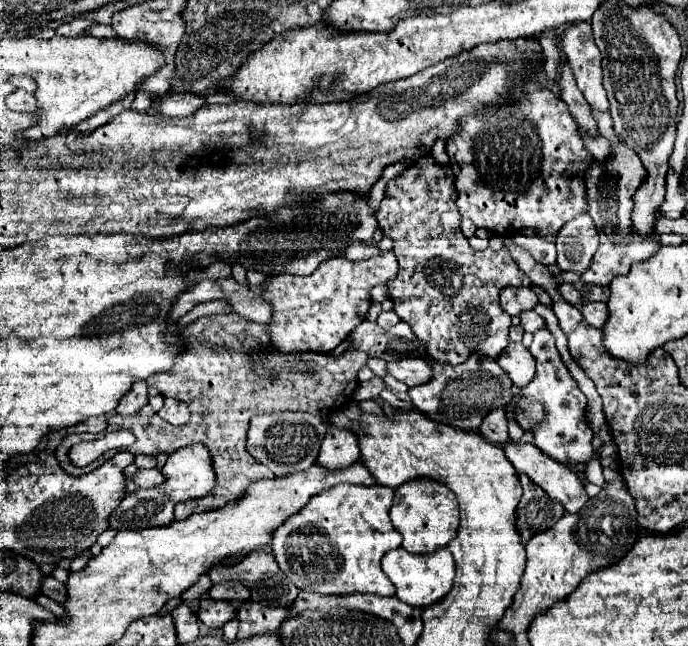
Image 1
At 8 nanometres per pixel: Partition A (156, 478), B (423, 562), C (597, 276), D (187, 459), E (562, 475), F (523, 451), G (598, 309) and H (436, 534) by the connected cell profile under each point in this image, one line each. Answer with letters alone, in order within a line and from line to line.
A
B
C
D
E F
G
H

